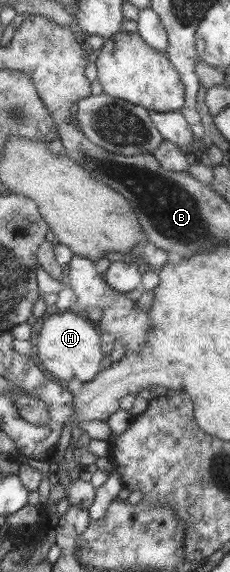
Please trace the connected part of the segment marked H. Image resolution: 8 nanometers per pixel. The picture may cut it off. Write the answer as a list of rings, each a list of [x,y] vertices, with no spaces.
[[[70,311],[55,313],[42,320],[40,331],[37,335],[35,345],[35,357],[54,377],[64,381],[90,381],[94,375],[98,374],[98,367],[102,361],[100,353],[100,339],[96,329],[78,317],[78,313]]]

